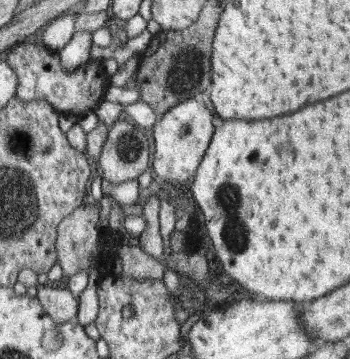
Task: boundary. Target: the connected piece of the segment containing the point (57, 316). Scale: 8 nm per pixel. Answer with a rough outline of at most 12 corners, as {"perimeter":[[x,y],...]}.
{"perimeter":[[38,285],[38,302],[56,322],[75,320],[69,289]]}

